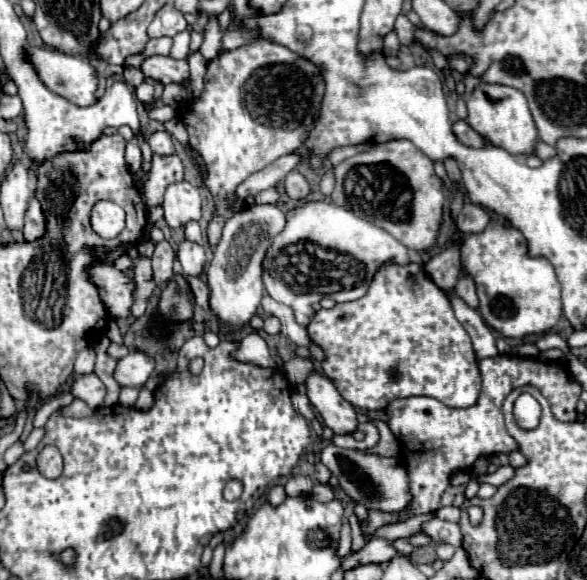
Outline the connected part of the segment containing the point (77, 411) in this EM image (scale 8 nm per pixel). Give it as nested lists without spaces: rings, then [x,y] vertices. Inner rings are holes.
[[[74,399],[72,405],[60,409],[60,415],[68,415],[68,417],[88,417],[90,413],[92,413],[92,409],[88,409],[88,405],[80,399]]]

